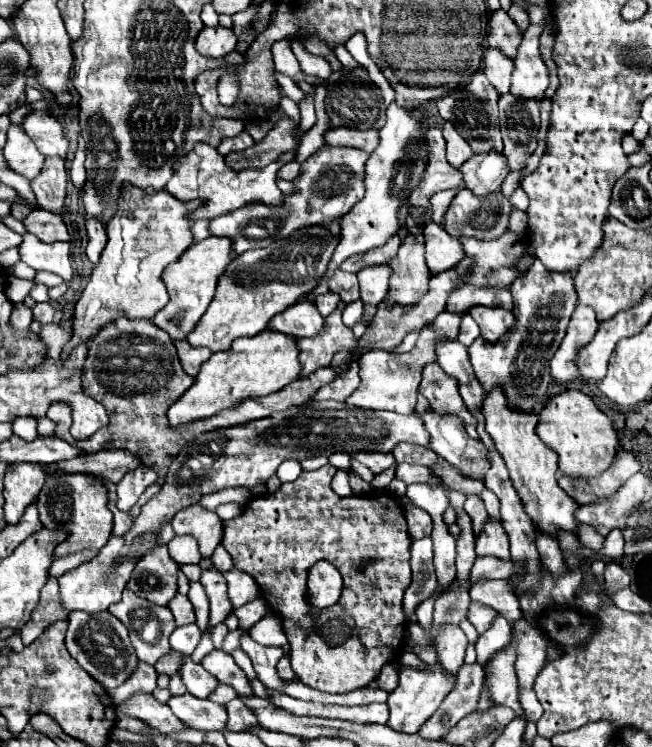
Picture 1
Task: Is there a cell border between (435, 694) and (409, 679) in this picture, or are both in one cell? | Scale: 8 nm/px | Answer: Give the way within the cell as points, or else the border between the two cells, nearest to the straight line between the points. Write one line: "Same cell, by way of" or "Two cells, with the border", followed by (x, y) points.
Same cell, by way of (427, 676)

